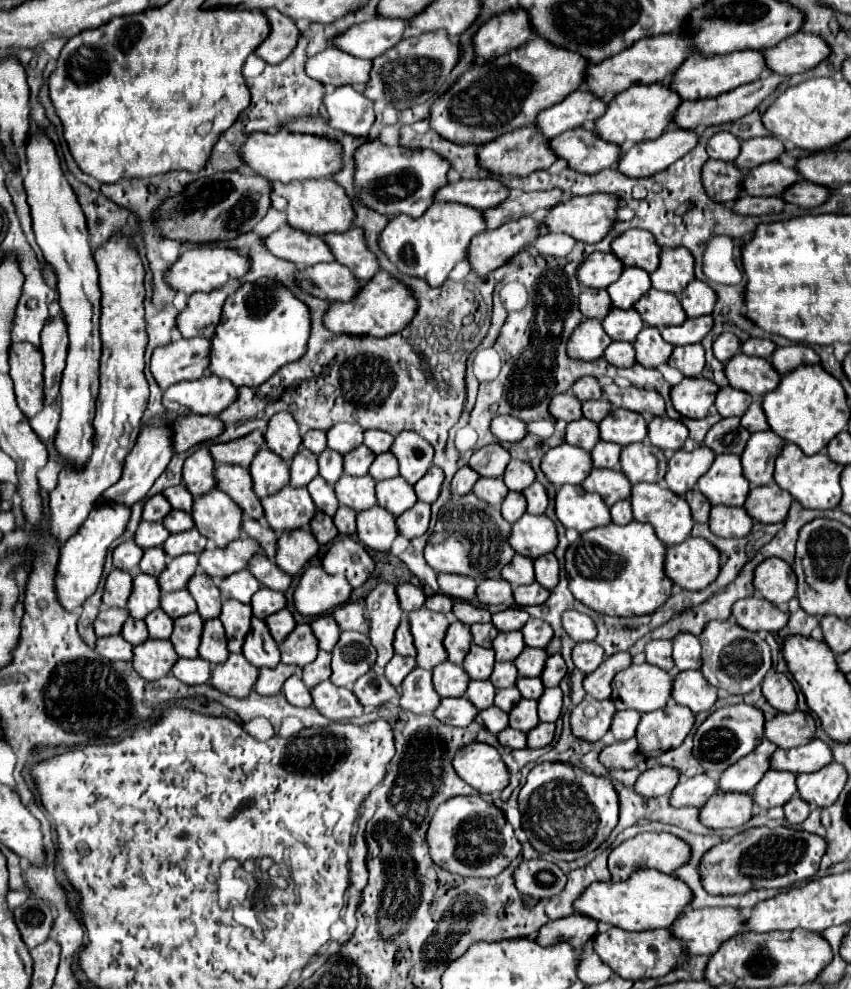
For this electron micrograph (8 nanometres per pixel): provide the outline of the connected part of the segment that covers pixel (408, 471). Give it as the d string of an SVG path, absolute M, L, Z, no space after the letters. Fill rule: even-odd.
M402 432L392 444L392 454L400 462L400 476L410 484L416 484L428 472L434 450L424 438L416 436L414 432Z

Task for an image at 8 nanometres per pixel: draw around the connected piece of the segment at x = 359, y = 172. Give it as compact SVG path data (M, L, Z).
M370 140L354 154L356 158L356 176L354 184L362 188L362 202L388 216L396 218L398 214L406 214L412 218L422 216L428 206L434 202L436 192L448 184L448 172L452 164L444 160L440 154L428 148L406 148L406 146L384 146L378 140Z

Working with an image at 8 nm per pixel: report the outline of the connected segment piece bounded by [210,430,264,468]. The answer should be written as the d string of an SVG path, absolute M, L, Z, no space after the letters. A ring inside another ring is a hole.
M260 430L242 436L240 440L232 440L226 444L212 444L210 454L216 460L216 464L238 464L242 468L248 468L256 452L264 446L264 434Z

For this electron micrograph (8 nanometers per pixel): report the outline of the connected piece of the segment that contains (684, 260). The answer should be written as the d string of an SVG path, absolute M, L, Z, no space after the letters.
M688 248L664 250L660 254L660 268L650 274L652 288L680 294L688 282L694 280L694 256Z

